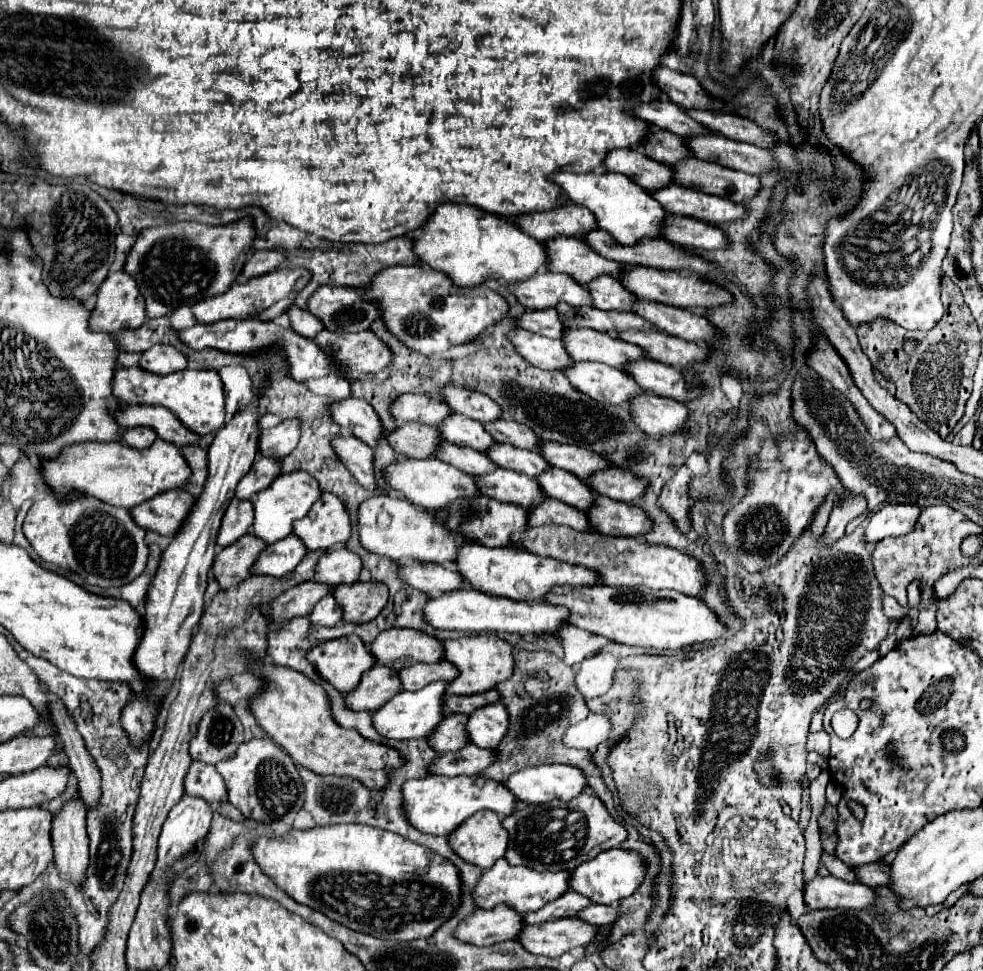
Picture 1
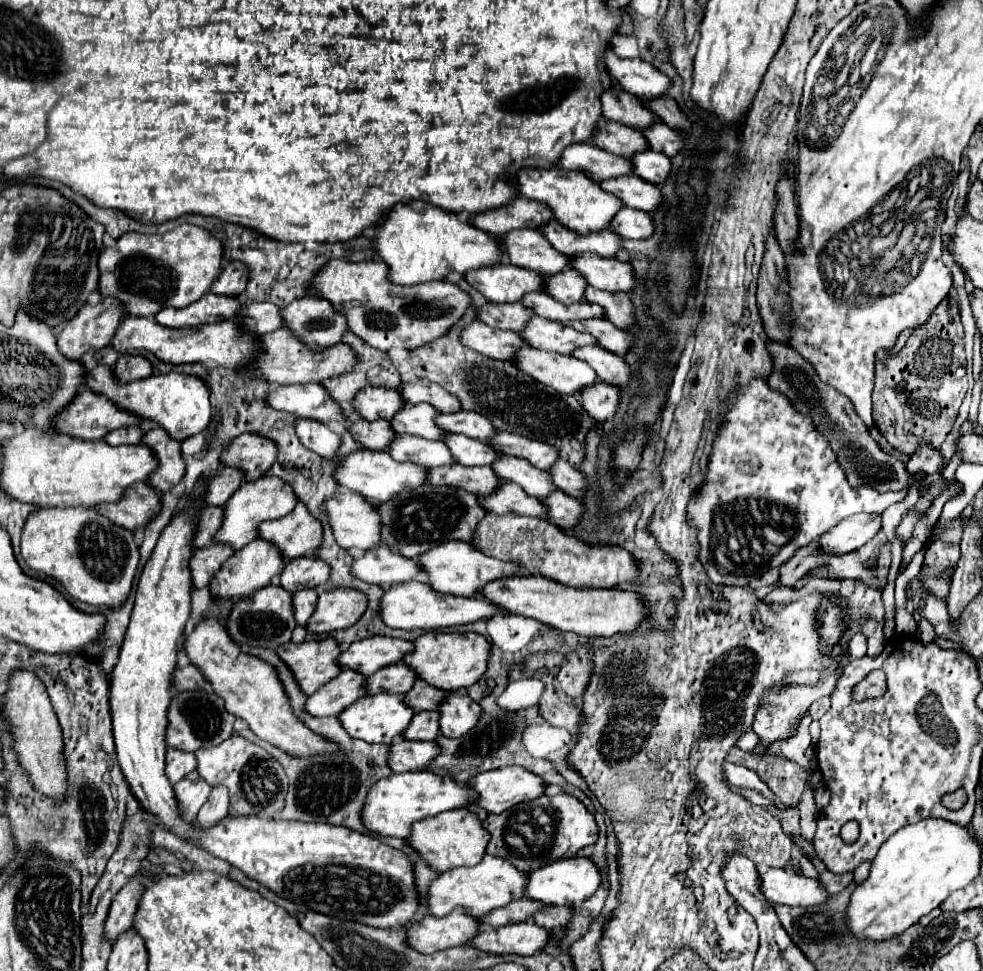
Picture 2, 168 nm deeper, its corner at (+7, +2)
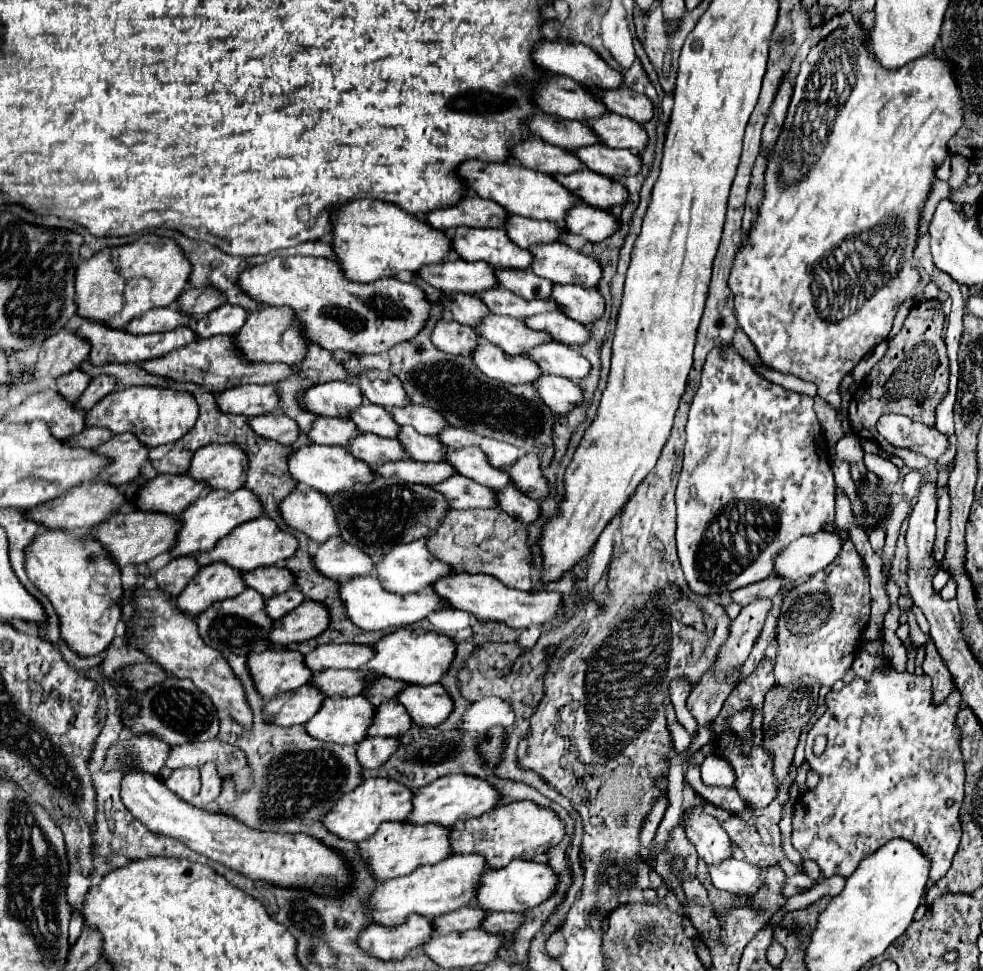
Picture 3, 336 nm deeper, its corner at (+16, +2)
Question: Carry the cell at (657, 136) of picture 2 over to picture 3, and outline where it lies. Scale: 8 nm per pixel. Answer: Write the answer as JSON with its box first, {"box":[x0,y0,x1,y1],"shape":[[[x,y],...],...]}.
{"box":[588,113,648,153],"shape":[[[606,113],[604,117],[588,121],[588,125],[602,139],[602,143],[608,145],[608,147],[634,149],[634,151],[642,153],[648,145],[646,129],[632,119],[624,119],[620,115]]]}

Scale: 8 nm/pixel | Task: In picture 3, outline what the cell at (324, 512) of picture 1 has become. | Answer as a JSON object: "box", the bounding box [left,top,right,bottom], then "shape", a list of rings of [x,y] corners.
{"box":[198,517,298,571],"shape":[[[258,517],[254,521],[242,523],[238,525],[228,537],[224,537],[212,551],[208,553],[200,553],[198,561],[200,565],[208,565],[214,561],[224,561],[236,569],[242,571],[252,571],[256,567],[264,567],[264,565],[276,565],[286,561],[290,555],[294,555],[298,549],[298,539],[286,531],[282,531],[278,527],[276,521],[272,521],[270,517]]]}

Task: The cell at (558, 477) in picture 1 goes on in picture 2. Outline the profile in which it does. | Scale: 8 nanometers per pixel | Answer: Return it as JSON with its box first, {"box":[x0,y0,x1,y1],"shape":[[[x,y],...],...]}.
{"box":[491,455,555,499],"shape":[[[499,455],[491,463],[491,469],[495,471],[497,479],[515,481],[519,487],[523,487],[525,493],[529,493],[537,499],[545,499],[545,495],[555,491],[551,479],[549,479],[549,473],[547,471],[537,471],[533,465],[525,463],[525,459]]]}

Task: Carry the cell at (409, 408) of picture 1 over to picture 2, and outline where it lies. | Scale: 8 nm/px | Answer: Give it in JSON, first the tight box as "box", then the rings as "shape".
{"box":[353,387,405,421],"shape":[[[365,387],[355,397],[357,399],[353,399],[353,407],[357,409],[357,413],[367,413],[361,415],[365,421],[391,419],[391,415],[395,415],[405,405],[395,389],[385,387]]]}

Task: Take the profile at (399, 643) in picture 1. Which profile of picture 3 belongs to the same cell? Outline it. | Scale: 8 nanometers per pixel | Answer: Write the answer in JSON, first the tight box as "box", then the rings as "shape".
{"box":[306,643,376,671],"shape":[[[328,643],[328,645],[320,645],[316,649],[312,649],[306,655],[306,665],[312,671],[324,671],[324,669],[360,669],[364,667],[372,657],[376,655],[374,647],[360,647],[360,645],[352,645],[352,643],[344,643],[344,645],[336,645],[336,643]]]}

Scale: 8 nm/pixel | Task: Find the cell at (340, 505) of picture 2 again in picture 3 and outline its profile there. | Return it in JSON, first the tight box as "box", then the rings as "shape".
{"box":[280,485,340,543],"shape":[[[298,485],[286,499],[280,501],[280,511],[290,527],[306,533],[316,543],[340,537],[332,503],[328,503],[328,497],[314,487]]]}

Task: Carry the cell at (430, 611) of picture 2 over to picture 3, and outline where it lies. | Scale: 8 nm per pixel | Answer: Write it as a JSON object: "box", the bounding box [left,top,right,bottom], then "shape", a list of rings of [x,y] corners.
{"box":[340,575,448,631],"shape":[[[362,575],[344,581],[340,585],[340,599],[346,603],[348,619],[364,631],[382,631],[382,629],[398,629],[398,627],[414,625],[416,621],[426,619],[430,613],[448,607],[448,603],[444,603],[444,599],[440,599],[440,595],[436,595],[434,591],[424,591],[404,597],[392,595],[390,591],[384,591],[384,587],[380,587],[376,575]]]}

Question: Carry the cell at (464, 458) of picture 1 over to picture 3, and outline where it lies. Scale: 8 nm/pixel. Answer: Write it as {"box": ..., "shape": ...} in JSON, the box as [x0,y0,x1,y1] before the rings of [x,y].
{"box":[348,433,408,465],"shape":[[[362,433],[350,441],[348,451],[356,455],[356,459],[366,461],[368,465],[380,465],[396,459],[408,459],[404,447],[400,447],[398,439],[384,439],[380,435]]]}

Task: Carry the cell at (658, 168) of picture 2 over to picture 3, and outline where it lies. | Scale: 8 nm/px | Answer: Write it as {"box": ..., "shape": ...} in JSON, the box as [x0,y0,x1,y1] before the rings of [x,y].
{"box":[574,145,642,177],"shape":[[[590,145],[576,149],[574,155],[580,155],[584,165],[596,173],[602,173],[606,177],[614,175],[638,175],[642,171],[642,159],[640,155],[628,151],[628,149],[612,149],[604,145]]]}

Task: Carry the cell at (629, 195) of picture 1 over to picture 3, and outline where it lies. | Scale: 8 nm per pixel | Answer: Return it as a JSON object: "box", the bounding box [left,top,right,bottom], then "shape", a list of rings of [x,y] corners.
{"box":[458,161,580,225],"shape":[[[466,161],[462,163],[458,175],[466,181],[468,189],[474,189],[480,197],[500,203],[510,215],[522,215],[532,219],[546,219],[552,223],[564,225],[568,211],[580,205],[580,199],[572,195],[562,183],[556,183],[554,177],[522,167],[520,163],[484,163],[484,161]]]}

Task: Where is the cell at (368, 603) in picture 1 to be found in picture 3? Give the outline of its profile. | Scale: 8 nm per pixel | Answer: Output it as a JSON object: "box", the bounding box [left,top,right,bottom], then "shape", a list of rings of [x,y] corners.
{"box":[270,601,328,645],"shape":[[[304,601],[300,607],[284,615],[284,619],[278,619],[272,627],[270,641],[274,645],[290,645],[290,643],[302,643],[312,637],[322,635],[328,629],[328,607],[324,603],[312,603]]]}

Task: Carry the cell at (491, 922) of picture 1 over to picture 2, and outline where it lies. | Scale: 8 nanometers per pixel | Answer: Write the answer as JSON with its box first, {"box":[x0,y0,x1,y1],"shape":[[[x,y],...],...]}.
{"box":[405,909,479,955],"shape":[[[453,909],[445,917],[427,915],[421,921],[411,923],[405,929],[405,941],[411,949],[429,955],[469,943],[475,931],[479,931],[477,919],[461,909]]]}

